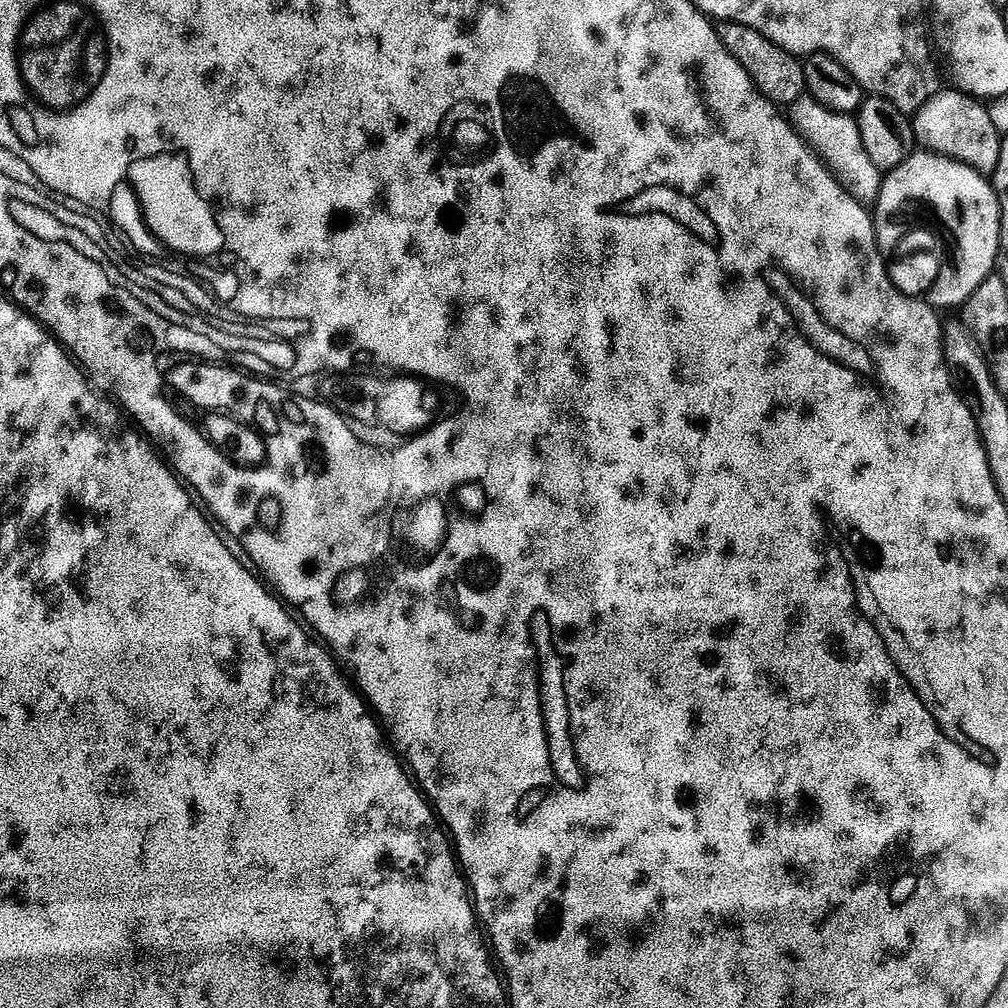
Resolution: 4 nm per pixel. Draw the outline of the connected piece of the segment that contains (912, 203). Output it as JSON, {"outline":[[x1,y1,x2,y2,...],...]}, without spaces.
{"outline":[[913,151,910,162,902,159,883,177,880,195,876,197,874,207,875,219,880,222,887,222,899,210,928,210,941,229,952,224,952,228,960,232,960,244,954,249,952,273,950,268,926,293,927,303,933,309,963,309,988,276,993,275,998,264,1000,200,991,183,970,166,940,156,937,152]]}

